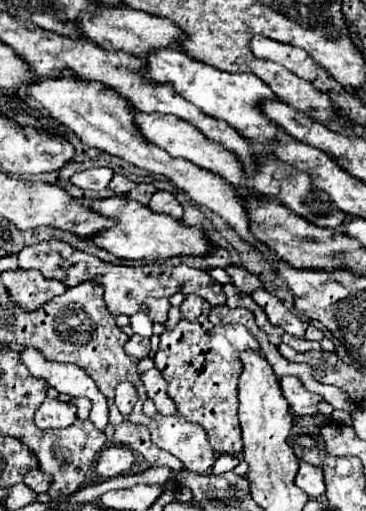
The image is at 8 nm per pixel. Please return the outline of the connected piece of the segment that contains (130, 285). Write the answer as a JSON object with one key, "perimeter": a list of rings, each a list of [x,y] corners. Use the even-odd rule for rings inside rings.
{"perimeter":[[[49,239],[37,245],[29,245],[19,253],[19,267],[21,269],[39,269],[47,279],[57,279],[65,283],[67,287],[75,287],[81,281],[95,281],[105,289],[105,305],[109,313],[113,315],[135,315],[139,313],[139,307],[143,305],[145,299],[149,297],[171,297],[175,293],[195,293],[203,297],[209,305],[223,305],[225,303],[225,293],[221,291],[221,283],[211,279],[205,271],[187,267],[187,265],[177,265],[177,267],[167,267],[167,265],[137,265],[137,267],[123,267],[123,265],[111,265],[101,261],[99,257],[87,255],[59,239]]]}

